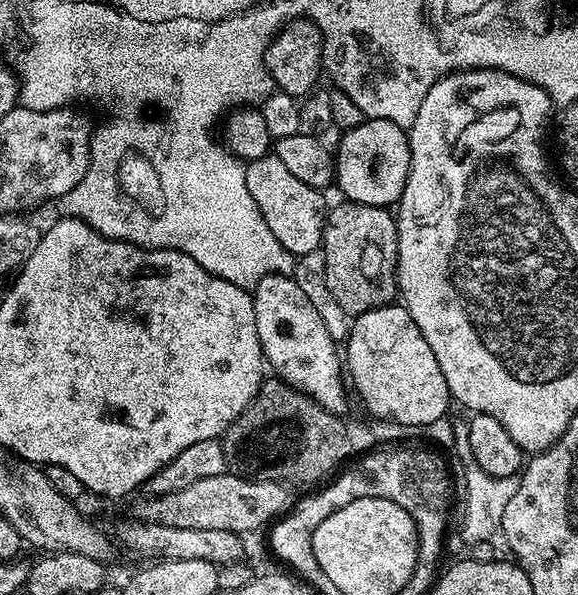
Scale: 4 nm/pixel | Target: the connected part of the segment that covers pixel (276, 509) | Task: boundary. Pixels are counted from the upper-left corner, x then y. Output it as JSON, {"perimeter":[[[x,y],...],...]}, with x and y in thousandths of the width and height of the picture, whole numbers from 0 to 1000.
{"perimeter":[[[388,795],[358,800],[358,807],[337,807],[310,827],[253,835],[244,850],[242,876],[266,877],[296,887],[379,887],[379,894],[400,894],[426,901],[450,884],[464,886],[488,869],[509,849],[509,825],[491,808],[453,808],[443,803],[415,803]]]}

